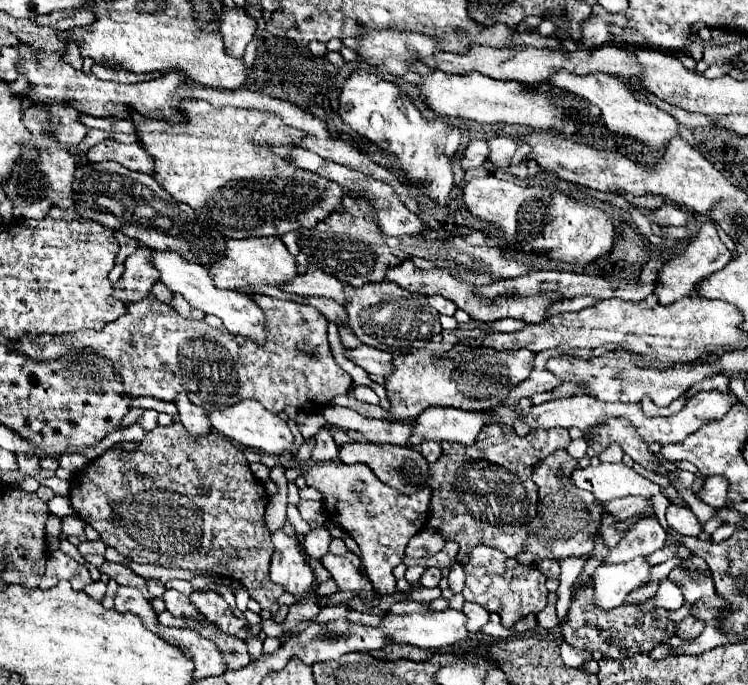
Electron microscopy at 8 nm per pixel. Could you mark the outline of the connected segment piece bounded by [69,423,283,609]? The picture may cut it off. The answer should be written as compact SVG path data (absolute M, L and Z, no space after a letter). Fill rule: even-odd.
M181 423L169 427L157 425L147 431L135 451L111 447L93 459L81 471L73 473L69 499L75 513L89 523L105 545L111 545L123 557L135 563L153 563L169 569L209 571L223 579L239 583L261 609L271 609L283 587L269 581L269 563L273 555L271 531L265 525L269 495L265 485L251 473L243 453L223 435L211 431L193 437Z

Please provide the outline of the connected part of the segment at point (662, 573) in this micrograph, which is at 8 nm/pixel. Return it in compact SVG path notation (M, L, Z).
M673 557L673 559L669 559L669 561L665 561L665 563L659 563L655 569L651 570L650 577L647 580L647 583L645 585L657 581L657 579L663 579L663 577L667 577L669 573L671 573L671 569L673 567L677 567L677 563L679 563L681 559L679 557Z

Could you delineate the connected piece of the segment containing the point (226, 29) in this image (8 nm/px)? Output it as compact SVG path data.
M223 7L219 15L219 31L231 55L243 57L243 49L253 39L257 23L245 13L243 7Z

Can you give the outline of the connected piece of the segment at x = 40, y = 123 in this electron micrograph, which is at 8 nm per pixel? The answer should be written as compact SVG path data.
M29 107L23 111L23 123L31 131L31 139L21 147L21 161L13 167L11 177L3 183L7 197L13 201L13 213L17 219L43 219L51 207L59 209L75 209L71 183L75 181L75 159L73 155L47 137L51 131L49 115L37 107Z

